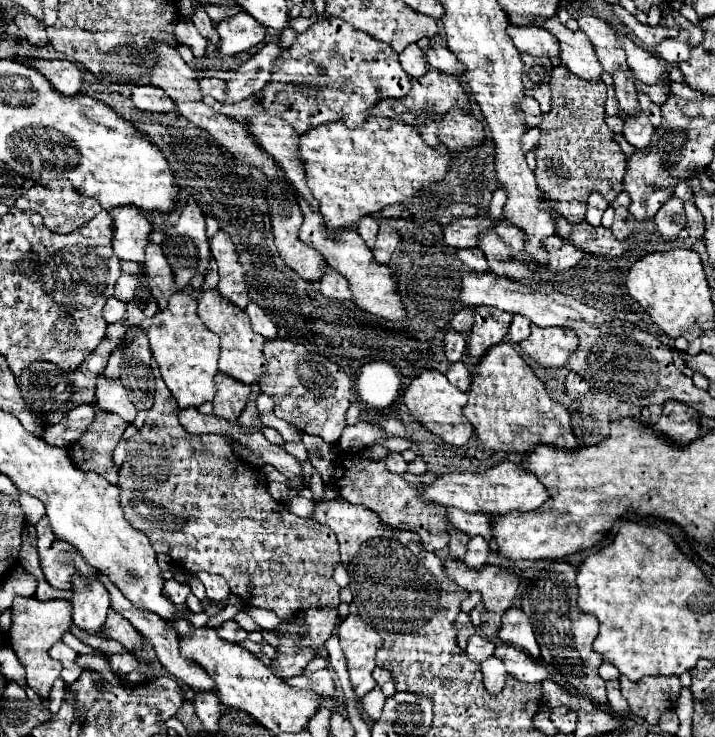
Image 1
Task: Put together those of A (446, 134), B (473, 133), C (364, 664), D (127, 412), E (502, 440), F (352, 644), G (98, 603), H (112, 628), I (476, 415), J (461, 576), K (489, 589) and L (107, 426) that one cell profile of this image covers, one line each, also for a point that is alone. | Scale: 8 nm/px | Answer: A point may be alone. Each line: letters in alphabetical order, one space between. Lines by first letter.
A B
C F
D
E I
G
H
J K
L

